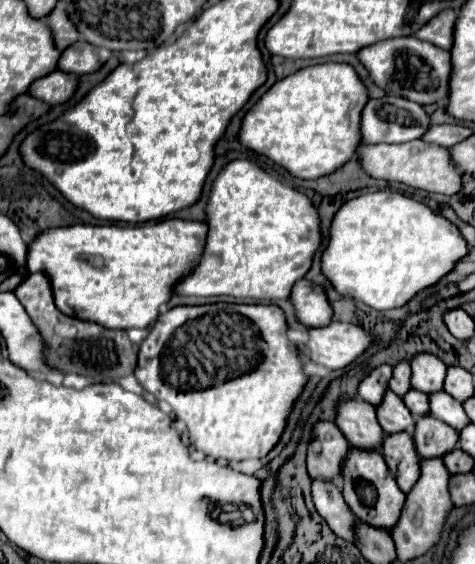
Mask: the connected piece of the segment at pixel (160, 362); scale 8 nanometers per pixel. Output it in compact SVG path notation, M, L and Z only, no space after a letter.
M214 303L214 305L176 305L164 313L158 315L158 319L148 327L146 339L138 347L138 363L134 369L136 379L148 391L150 395L156 397L156 401L164 401L170 405L170 413L174 415L176 421L182 421L188 435L190 435L190 447L194 451L206 453L206 457L214 461L237 462L241 464L243 473L252 475L256 471L263 469L267 462L265 461L266 453L278 443L280 433L286 423L286 415L294 403L294 399L300 395L302 385L306 383L306 375L302 373L302 365L298 355L290 349L290 341L286 339L286 321L284 315L278 307L274 305L234 305L234 303Z

